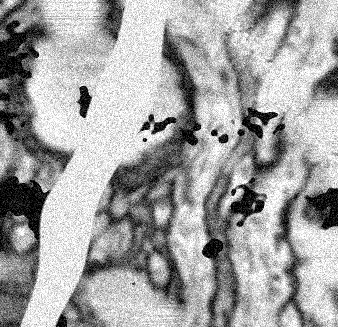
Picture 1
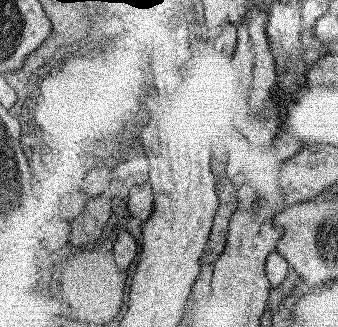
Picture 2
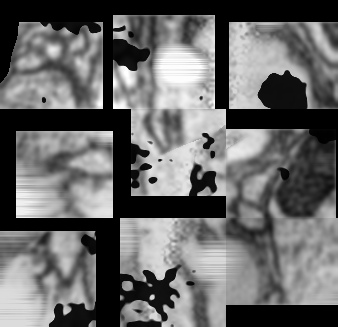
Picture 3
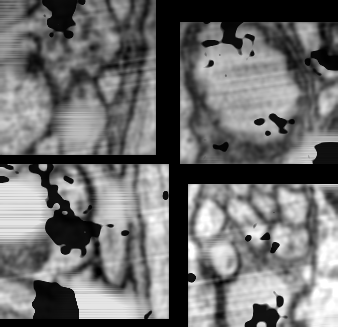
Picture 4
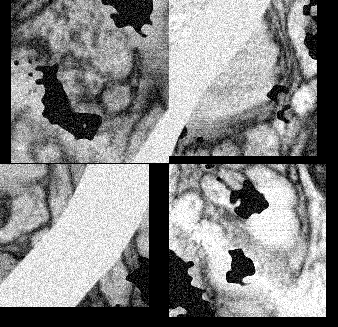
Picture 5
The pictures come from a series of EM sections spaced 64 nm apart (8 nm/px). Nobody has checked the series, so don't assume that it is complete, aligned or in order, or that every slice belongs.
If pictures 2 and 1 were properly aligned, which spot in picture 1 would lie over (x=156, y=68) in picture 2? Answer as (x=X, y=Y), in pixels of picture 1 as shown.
(x=196, y=73)

